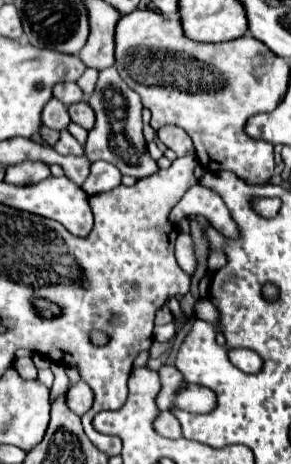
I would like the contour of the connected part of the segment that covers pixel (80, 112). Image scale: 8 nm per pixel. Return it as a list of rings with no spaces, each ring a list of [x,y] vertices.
[[[81,101],[81,103],[75,103],[69,107],[69,115],[71,115],[71,121],[81,125],[83,129],[91,129],[95,125],[95,111],[89,107],[89,103]]]

